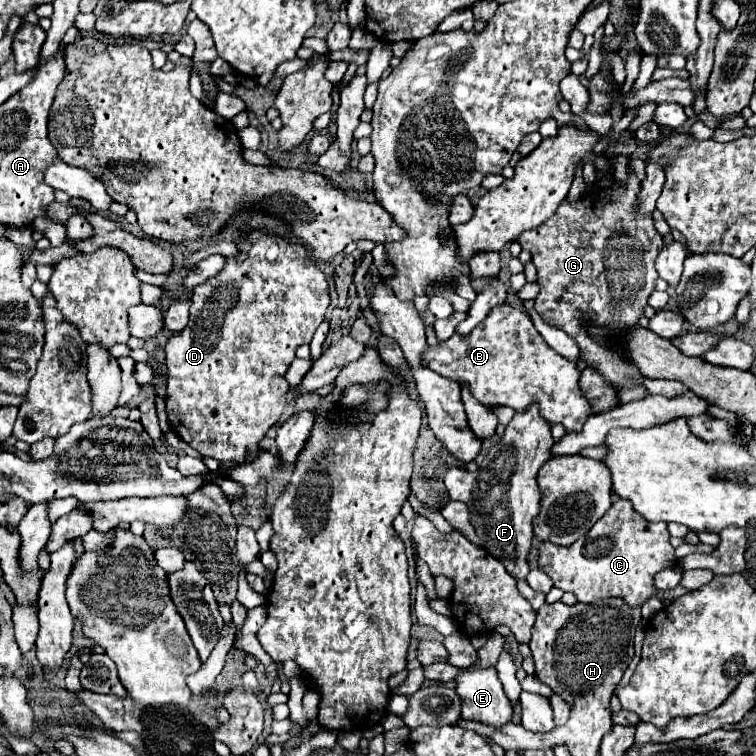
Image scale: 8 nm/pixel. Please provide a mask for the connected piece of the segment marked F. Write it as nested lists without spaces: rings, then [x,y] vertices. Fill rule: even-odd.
[[[538,403],[516,413],[506,427],[502,445],[494,453],[486,453],[480,469],[466,471],[462,467],[448,467],[444,485],[450,499],[458,499],[470,509],[470,523],[476,529],[478,539],[486,551],[494,555],[506,571],[516,579],[526,579],[530,573],[528,553],[532,547],[532,521],[540,511],[542,493],[538,491],[538,471],[552,457],[550,447],[554,443],[550,435],[550,423],[542,419]]]

